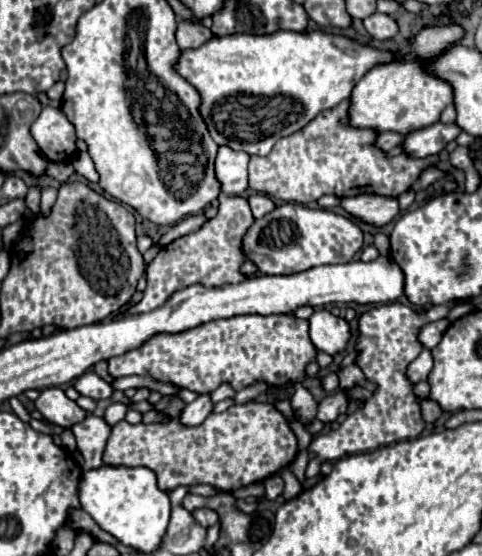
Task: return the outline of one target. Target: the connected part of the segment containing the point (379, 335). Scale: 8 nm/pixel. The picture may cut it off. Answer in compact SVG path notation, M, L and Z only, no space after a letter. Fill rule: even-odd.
M389 302L361 314L359 336L355 342L355 350L357 350L355 364L363 370L365 378L377 386L377 390L363 404L363 408L349 414L337 430L329 430L327 434L321 434L309 444L313 458L309 460L305 470L307 478L315 478L321 472L323 462L341 460L343 456L349 456L349 454L375 450L407 438L417 438L425 430L425 420L421 416L421 408L413 392L413 382L407 378L407 366L423 350L423 344L419 342L421 328L429 322L445 318L453 306L455 302L449 302L445 306L431 306L419 312L405 304Z

